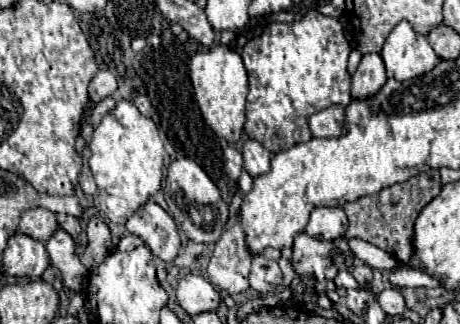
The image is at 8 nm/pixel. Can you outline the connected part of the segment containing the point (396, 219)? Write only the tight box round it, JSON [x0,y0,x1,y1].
[343,170,441,260]

